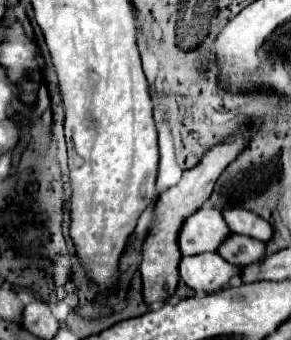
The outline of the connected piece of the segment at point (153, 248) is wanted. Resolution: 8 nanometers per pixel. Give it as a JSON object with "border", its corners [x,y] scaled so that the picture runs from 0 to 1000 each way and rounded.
{"border":[[[863,353],[828,359],[821,382],[808,382],[808,394],[794,394],[766,424],[739,424],[725,441],[711,441],[677,488],[629,506],[615,541],[601,541],[595,553],[581,553],[574,565],[560,565],[546,576],[540,624],[533,624],[533,659],[519,665],[512,694],[491,718],[491,765],[485,765],[485,782],[478,782],[478,800],[491,812],[491,882],[498,882],[505,900],[567,894],[601,865],[608,829],[615,829],[608,776],[615,776],[615,759],[622,759],[622,741],[615,741],[615,724],[608,724],[608,682],[615,682],[629,647],[656,624],[670,624],[725,576],[753,512],[835,447],[835,429],[849,429],[849,406],[863,406],[869,388],[876,388],[876,359],[863,359]]]}

